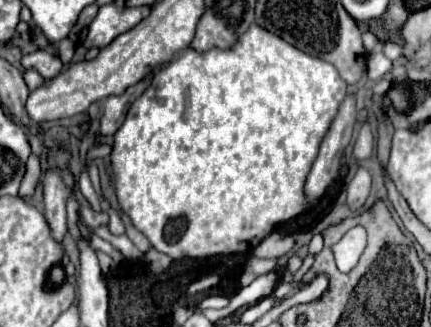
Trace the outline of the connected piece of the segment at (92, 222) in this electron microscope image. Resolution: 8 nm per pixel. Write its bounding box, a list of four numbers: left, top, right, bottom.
[79,207,109,231]

